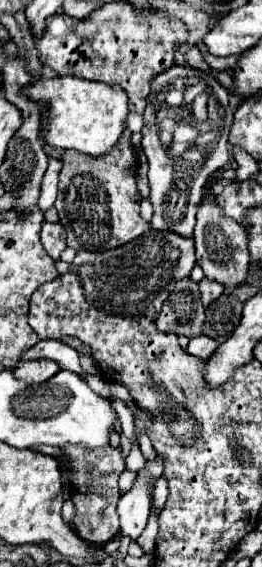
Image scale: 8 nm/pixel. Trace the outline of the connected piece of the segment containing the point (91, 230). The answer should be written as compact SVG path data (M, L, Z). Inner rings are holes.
M124 130L118 144L102 158L88 158L80 152L64 152L62 156L62 170L60 170L60 184L58 184L58 198L56 210L60 216L60 224L64 226L68 238L66 244L74 250L88 250L88 252L104 252L110 248L118 248L150 230L150 222L142 220L140 216L140 192L136 188L136 150L130 142L132 132Z

